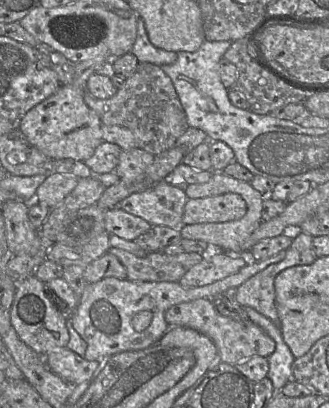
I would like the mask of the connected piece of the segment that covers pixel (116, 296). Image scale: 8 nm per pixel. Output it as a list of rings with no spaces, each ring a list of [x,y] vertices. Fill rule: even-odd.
[[[286,250],[262,261],[249,261],[239,271],[222,280],[194,288],[184,288],[178,282],[134,282],[117,278],[104,278],[87,284],[72,319],[74,329],[87,343],[84,359],[100,361],[120,352],[142,350],[159,344],[159,340],[170,328],[165,320],[165,313],[170,307],[197,299],[214,300],[224,294],[232,295],[241,284],[269,265],[281,261],[285,254]],[[142,311],[150,312],[152,321],[144,331],[137,332],[132,326],[132,319]]]

